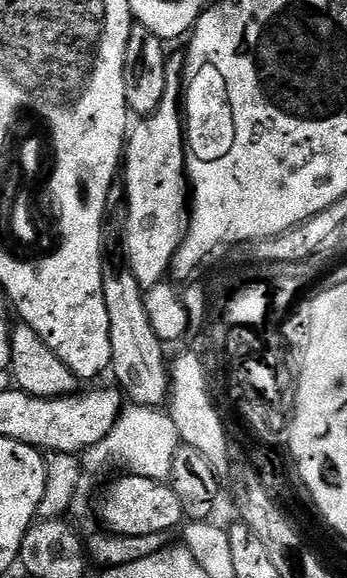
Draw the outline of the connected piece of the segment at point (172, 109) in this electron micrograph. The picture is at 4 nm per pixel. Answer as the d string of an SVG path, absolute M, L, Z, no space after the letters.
M173 56L167 64L167 88L159 108L128 131L123 151L123 189L127 210L123 253L135 280L144 291L166 281L187 225L182 98L183 62L180 57Z

